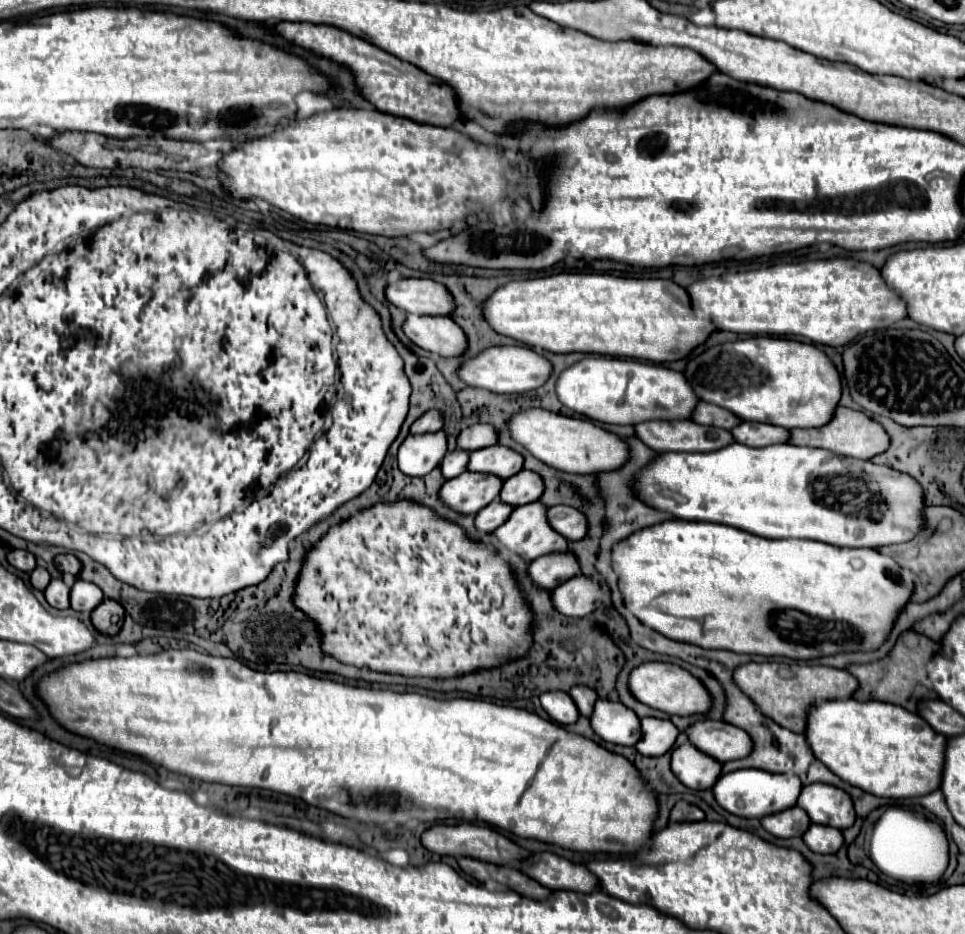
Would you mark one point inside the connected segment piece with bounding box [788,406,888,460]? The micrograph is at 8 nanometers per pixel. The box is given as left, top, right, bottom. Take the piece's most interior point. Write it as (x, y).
(849, 433)

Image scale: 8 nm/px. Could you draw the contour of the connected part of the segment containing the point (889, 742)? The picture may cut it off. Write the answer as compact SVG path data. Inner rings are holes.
M830 700L808 706L804 738L830 772L844 782L882 798L912 798L938 788L946 738L902 706L874 700Z

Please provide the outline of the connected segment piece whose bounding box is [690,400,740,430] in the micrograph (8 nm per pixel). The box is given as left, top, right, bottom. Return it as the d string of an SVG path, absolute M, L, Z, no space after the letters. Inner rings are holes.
M702 400L696 404L696 408L694 408L690 420L696 422L696 424L718 426L718 428L726 428L726 430L734 428L734 426L740 422L740 418L736 418L736 416L730 414L728 410L722 410L722 408L718 408L718 406L708 404L708 402L702 402Z

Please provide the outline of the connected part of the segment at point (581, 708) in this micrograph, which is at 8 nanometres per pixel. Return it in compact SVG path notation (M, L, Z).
M572 686L570 692L568 692L574 700L574 704L578 706L578 712L582 716L590 716L590 710L594 708L594 702L598 700L598 694L594 690L590 690L588 686Z

